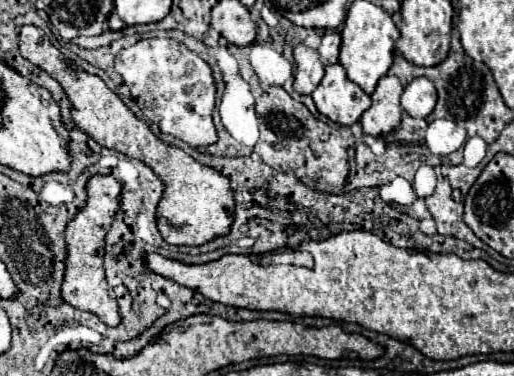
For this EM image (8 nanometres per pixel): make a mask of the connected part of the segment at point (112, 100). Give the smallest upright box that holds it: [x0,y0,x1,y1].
[18,26,234,246]

